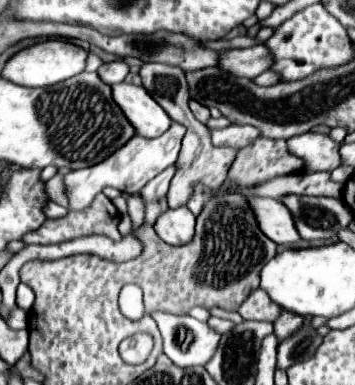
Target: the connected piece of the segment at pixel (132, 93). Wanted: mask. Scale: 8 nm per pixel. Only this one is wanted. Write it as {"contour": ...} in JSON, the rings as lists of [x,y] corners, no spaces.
{"contour":[[[120,82],[112,86],[112,96],[124,116],[136,128],[138,136],[156,138],[170,128],[170,116],[166,116],[162,106],[158,106],[158,102],[146,92],[146,88]]]}

